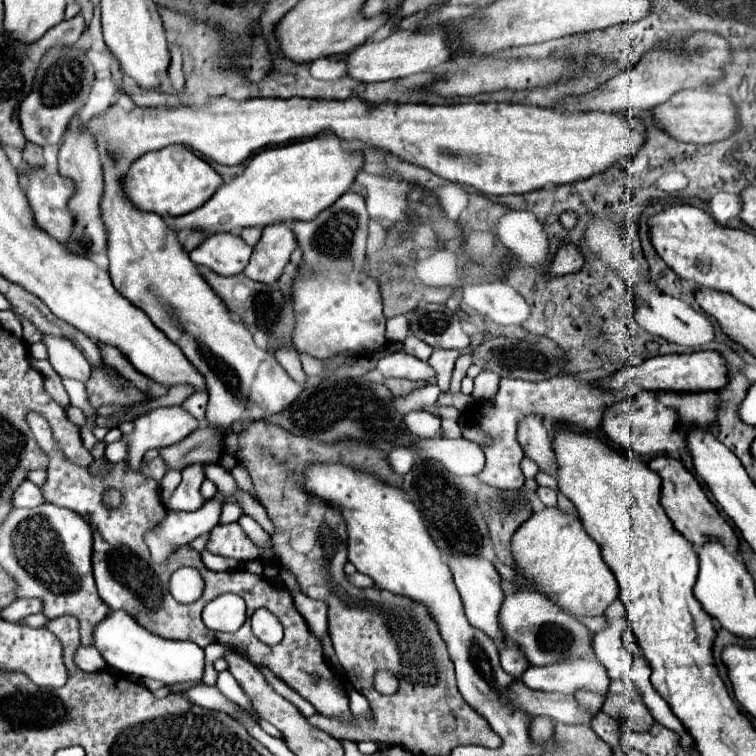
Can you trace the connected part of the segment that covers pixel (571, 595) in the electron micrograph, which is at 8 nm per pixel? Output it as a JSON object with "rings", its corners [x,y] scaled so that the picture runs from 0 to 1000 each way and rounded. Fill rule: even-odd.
{"rings":[[[724,671],[705,679],[679,708],[676,734],[684,747],[679,779],[713,782],[726,795],[761,813],[790,816],[819,790],[819,774],[811,755],[800,747],[792,721],[774,705],[763,684],[742,679],[737,671]]]}

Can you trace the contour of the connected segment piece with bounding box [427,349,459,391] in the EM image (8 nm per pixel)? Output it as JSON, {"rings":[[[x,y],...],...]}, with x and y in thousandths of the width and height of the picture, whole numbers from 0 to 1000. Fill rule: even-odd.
{"rings":[[[575,462],[573,470],[570,470],[570,475],[565,478],[575,488],[578,509],[583,512],[583,517],[594,517],[594,501],[597,501],[597,493],[599,493],[604,472],[607,472],[607,464]]]}

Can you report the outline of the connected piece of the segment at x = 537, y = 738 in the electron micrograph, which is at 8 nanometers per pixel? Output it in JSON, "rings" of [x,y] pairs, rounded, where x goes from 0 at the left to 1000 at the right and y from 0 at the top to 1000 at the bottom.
{"rings":[[[708,948],[708,951],[702,954],[702,962],[700,962],[700,967],[702,967],[702,980],[705,980],[708,985],[718,985],[718,983],[724,983],[726,975],[729,975],[729,964],[731,964],[729,951]]]}

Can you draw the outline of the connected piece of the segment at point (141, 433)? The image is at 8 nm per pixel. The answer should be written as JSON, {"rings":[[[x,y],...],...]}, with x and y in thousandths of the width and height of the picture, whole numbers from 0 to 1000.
{"rings":[[[208,538],[194,544],[192,549],[184,549],[176,562],[176,570],[171,575],[163,575],[160,581],[171,591],[168,604],[173,618],[184,623],[184,612],[192,597],[237,586],[263,565],[263,557],[258,557],[258,552],[242,538]]]}

